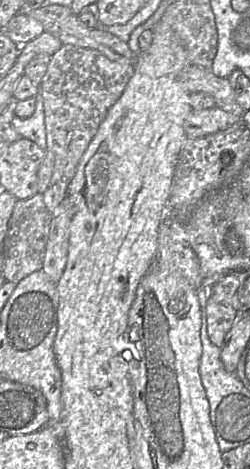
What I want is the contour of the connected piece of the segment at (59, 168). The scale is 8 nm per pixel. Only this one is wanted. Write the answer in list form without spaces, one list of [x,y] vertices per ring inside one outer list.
[[[62,44],[51,57],[39,86],[45,112],[47,151],[54,158],[54,173],[48,189],[43,194],[51,215],[68,195],[68,187],[85,151],[134,72],[135,65],[132,63],[112,61],[97,50],[69,44]]]

